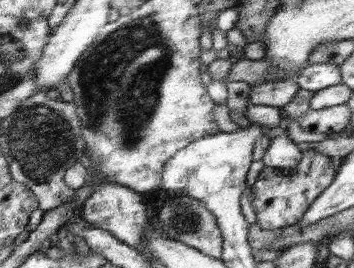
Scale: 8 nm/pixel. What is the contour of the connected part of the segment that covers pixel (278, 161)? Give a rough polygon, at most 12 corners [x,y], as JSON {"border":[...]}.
{"border":[[285,131],[271,138],[263,157],[267,167],[290,172],[301,149]]}

